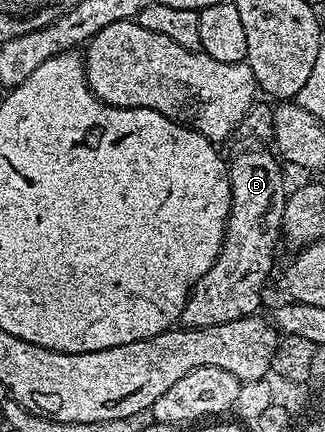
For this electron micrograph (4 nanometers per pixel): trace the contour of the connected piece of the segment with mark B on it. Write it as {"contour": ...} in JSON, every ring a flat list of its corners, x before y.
{"contour":[[270,149,243,150,235,159,230,159,227,175,231,181,231,209,227,211,227,227,223,237,223,247,219,249,217,260,201,280,191,289,185,300,178,325,185,330,213,328,213,324,229,324,229,320,241,320,260,313,259,305,263,302,263,289,271,278,271,269,275,266,275,249,279,238,284,237,283,217,289,193,289,185,283,179,284,167,280,159]]}

